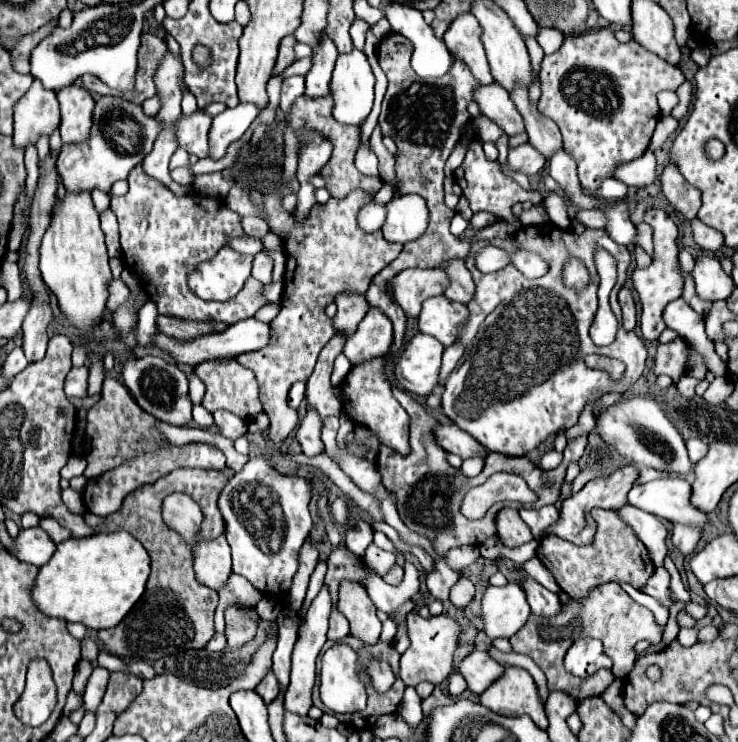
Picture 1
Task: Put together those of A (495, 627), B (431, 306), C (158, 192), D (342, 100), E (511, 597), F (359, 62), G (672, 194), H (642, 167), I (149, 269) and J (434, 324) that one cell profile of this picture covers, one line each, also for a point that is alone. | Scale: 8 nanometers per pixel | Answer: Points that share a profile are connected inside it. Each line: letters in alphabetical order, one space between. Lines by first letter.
A E
B J
C I
D F
G
H

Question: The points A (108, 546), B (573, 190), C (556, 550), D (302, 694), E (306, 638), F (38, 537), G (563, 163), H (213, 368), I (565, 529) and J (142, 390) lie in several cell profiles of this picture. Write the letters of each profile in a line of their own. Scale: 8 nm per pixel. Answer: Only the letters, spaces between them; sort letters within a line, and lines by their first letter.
A
B G
C
D E
F
H
I
J

